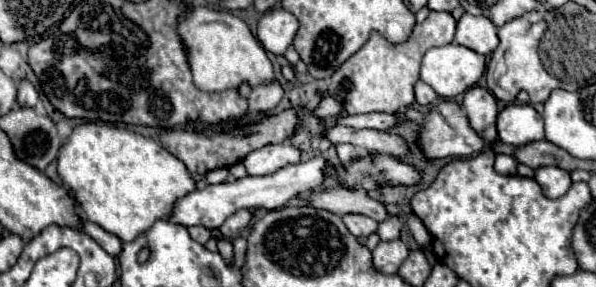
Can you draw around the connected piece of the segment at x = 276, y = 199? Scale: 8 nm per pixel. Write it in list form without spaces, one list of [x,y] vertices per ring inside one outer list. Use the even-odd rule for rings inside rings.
[[[315,156],[305,162],[279,168],[275,174],[269,174],[269,176],[245,176],[241,180],[207,186],[203,190],[193,190],[173,204],[167,222],[175,222],[187,228],[199,224],[209,230],[217,230],[235,210],[239,208],[265,208],[265,210],[281,208],[291,198],[321,186],[329,174],[331,174],[331,162],[323,156]]]

